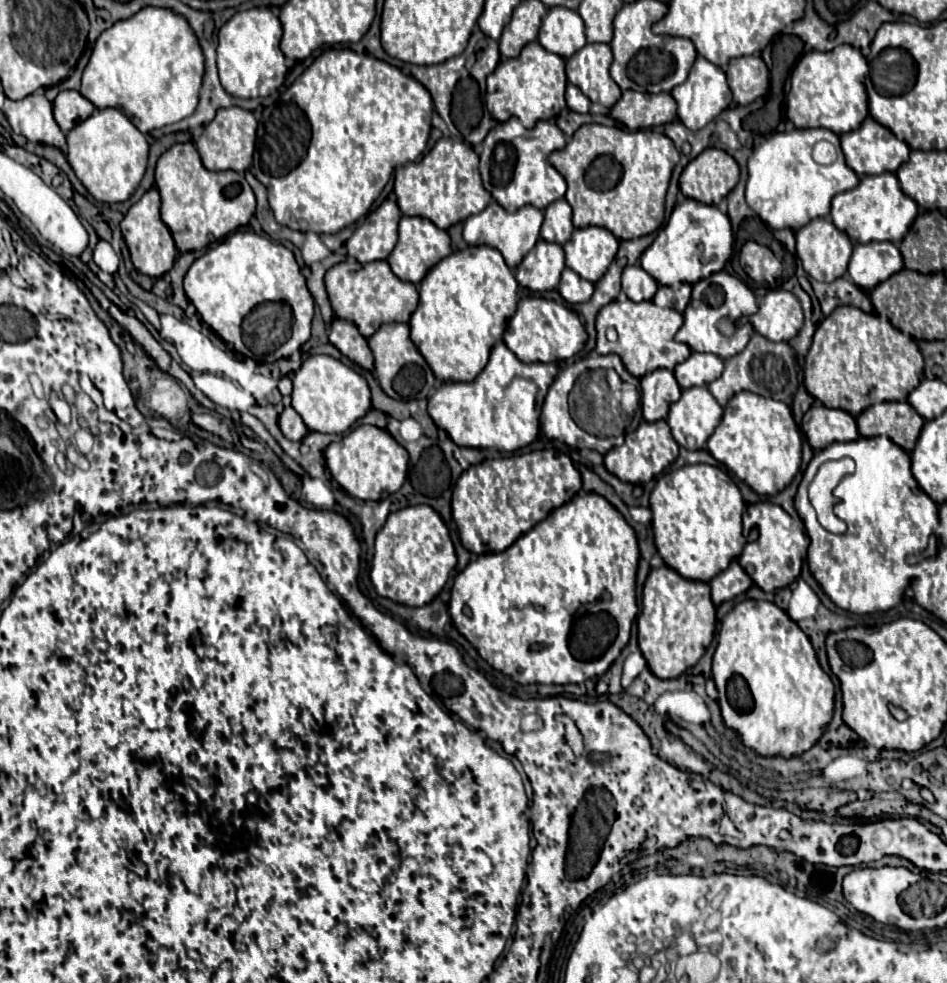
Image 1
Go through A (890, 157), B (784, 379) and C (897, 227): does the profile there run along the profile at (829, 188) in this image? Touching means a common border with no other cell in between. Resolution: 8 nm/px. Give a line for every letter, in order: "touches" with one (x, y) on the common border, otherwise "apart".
A: touches (845, 160)
B: apart
C: touches (841, 192)

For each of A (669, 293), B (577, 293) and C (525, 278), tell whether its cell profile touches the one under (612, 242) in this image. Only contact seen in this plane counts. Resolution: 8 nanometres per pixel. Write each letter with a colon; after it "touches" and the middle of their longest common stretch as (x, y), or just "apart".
A: apart
B: touches (579, 274)
C: touches (564, 255)

